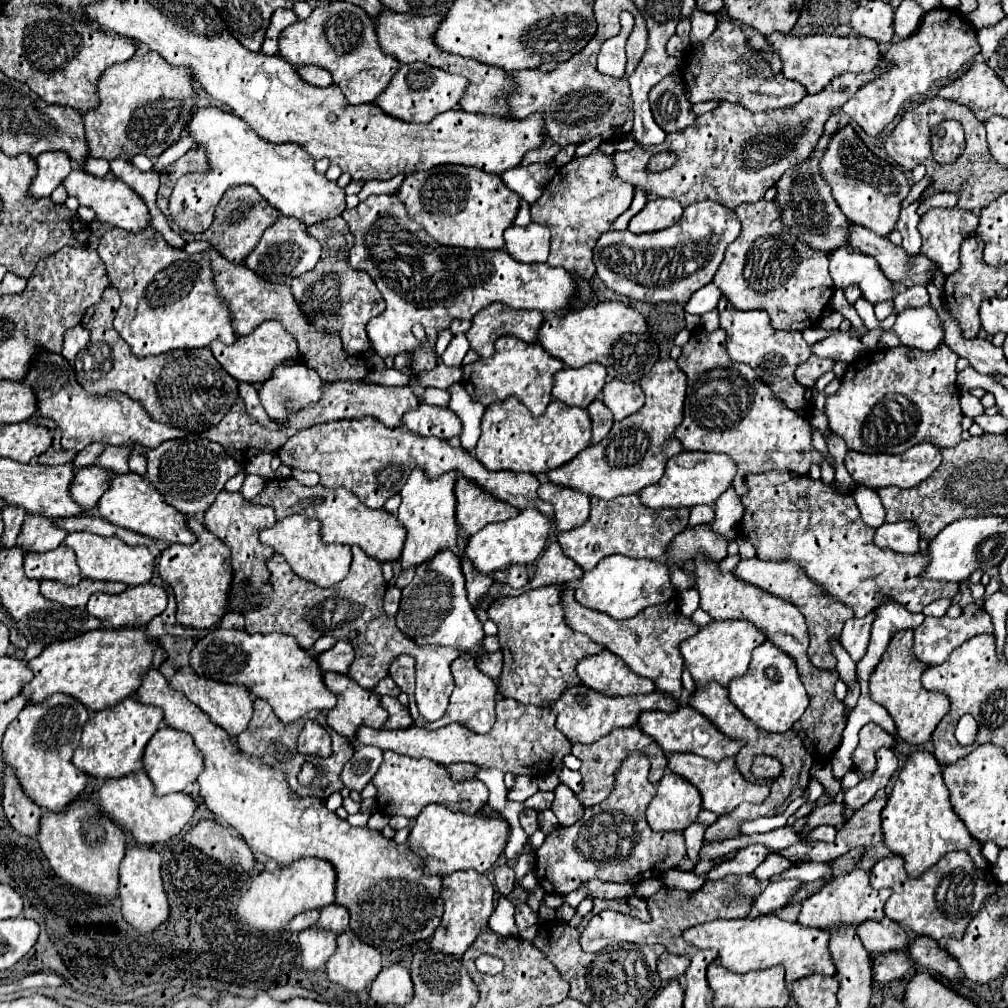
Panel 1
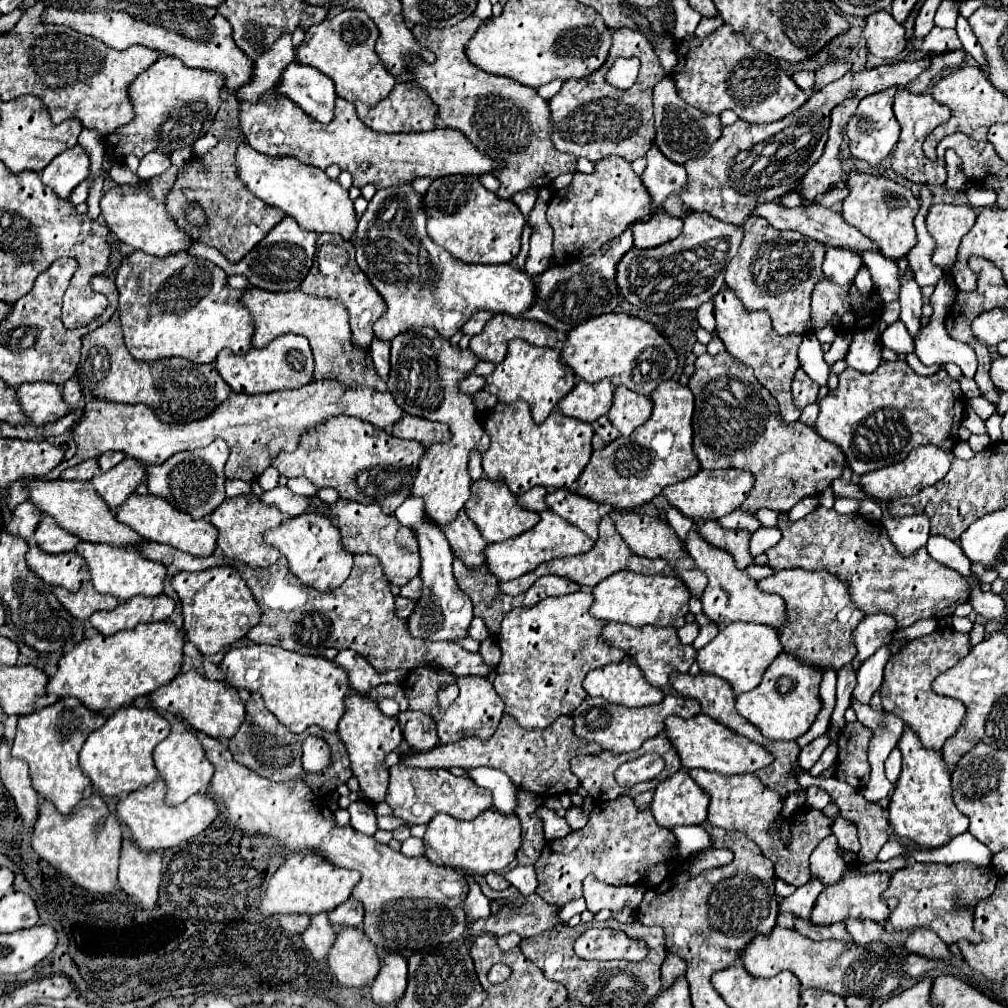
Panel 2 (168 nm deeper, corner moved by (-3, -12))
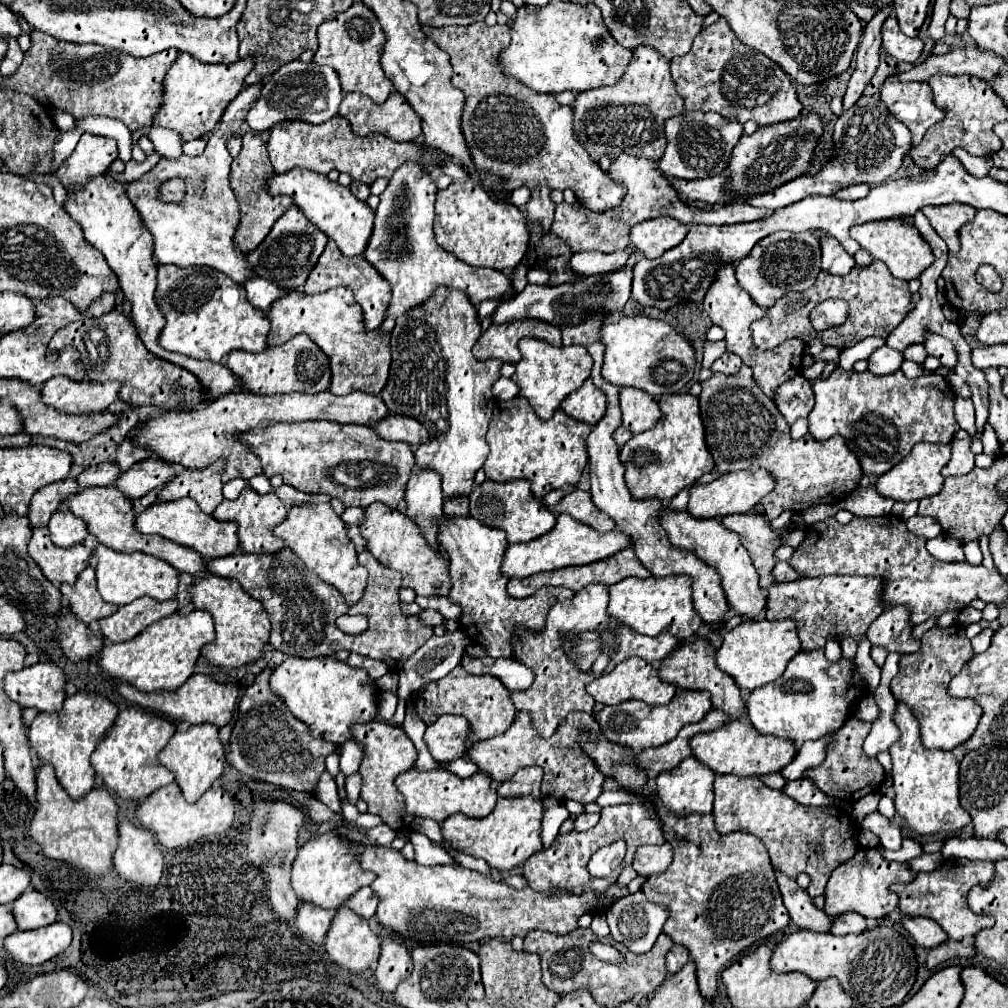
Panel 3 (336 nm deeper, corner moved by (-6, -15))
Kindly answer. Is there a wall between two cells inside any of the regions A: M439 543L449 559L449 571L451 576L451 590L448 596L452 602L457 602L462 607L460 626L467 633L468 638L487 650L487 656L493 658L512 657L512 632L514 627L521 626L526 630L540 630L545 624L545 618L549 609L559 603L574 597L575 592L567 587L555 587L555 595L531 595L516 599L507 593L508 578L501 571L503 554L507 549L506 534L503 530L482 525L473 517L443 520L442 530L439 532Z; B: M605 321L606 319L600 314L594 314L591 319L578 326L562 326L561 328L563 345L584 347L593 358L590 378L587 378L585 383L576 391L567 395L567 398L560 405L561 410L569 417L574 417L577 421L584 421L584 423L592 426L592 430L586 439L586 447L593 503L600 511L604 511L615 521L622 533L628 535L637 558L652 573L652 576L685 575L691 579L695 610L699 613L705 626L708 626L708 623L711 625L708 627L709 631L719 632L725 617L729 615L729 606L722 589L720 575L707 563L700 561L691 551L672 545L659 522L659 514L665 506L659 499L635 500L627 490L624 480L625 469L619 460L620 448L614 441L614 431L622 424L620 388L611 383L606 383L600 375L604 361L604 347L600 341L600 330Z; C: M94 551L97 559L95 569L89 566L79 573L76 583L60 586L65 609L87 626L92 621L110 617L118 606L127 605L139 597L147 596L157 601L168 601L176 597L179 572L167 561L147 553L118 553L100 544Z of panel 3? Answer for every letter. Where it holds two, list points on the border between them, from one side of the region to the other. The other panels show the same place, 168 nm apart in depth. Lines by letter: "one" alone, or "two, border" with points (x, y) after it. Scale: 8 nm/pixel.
A: one
B: two, border (591, 377), (591, 381), (606, 397), (606, 409), (601, 418), (592, 426)
C: two, border (94, 569), (96, 587), (100, 596), (117, 606)

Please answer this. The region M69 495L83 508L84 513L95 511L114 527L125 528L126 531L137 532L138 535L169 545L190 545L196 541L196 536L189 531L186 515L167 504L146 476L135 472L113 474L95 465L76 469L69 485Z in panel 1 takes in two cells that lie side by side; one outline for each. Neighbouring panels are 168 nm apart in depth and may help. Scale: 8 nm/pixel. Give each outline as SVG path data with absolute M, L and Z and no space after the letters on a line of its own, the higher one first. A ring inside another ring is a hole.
M95 465L76 469L69 485L69 495L83 508L84 513L93 512L101 496L108 490L112 475L107 469Z
M128 471L113 474L109 488L99 499L95 509L101 519L108 520L114 527L125 528L126 531L137 532L138 535L169 545L190 545L196 536L189 531L186 515L167 504L146 476Z

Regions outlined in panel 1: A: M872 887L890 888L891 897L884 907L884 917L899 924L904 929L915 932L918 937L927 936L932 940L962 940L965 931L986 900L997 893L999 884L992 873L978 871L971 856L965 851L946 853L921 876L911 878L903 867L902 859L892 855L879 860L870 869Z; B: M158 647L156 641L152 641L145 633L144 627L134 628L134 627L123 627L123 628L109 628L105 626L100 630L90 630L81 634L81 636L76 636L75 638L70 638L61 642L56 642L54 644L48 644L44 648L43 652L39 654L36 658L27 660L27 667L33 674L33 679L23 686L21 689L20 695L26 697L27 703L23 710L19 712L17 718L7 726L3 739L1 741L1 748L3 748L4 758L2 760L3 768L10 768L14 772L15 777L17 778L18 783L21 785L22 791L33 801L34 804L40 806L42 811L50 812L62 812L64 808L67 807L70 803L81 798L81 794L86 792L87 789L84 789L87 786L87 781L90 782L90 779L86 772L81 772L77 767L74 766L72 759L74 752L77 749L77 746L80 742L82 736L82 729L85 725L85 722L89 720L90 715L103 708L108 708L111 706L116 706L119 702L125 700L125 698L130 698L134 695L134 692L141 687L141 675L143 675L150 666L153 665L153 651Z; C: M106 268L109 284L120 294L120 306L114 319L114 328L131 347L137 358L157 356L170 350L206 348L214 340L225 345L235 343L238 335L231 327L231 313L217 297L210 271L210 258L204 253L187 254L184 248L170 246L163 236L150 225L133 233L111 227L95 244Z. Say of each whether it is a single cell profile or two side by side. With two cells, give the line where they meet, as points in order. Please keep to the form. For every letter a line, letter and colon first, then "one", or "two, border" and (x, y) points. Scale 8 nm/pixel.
A: one
B: two, border (27, 703), (38, 703), (55, 692), (62, 692), (74, 697), (90, 714)
C: one

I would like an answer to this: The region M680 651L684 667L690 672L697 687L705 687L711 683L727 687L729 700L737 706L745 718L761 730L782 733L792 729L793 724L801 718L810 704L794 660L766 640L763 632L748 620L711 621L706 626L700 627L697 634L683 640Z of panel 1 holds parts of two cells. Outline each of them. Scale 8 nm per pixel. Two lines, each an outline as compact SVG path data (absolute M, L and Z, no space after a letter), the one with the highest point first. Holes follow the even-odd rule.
M748 620L711 621L700 627L697 634L683 640L680 651L684 667L690 672L697 687L711 683L727 687L733 678L746 674L753 650L764 641L766 638L763 632Z
M766 640L753 650L746 674L733 678L727 686L728 697L757 728L769 733L782 733L805 713L810 704L794 660Z

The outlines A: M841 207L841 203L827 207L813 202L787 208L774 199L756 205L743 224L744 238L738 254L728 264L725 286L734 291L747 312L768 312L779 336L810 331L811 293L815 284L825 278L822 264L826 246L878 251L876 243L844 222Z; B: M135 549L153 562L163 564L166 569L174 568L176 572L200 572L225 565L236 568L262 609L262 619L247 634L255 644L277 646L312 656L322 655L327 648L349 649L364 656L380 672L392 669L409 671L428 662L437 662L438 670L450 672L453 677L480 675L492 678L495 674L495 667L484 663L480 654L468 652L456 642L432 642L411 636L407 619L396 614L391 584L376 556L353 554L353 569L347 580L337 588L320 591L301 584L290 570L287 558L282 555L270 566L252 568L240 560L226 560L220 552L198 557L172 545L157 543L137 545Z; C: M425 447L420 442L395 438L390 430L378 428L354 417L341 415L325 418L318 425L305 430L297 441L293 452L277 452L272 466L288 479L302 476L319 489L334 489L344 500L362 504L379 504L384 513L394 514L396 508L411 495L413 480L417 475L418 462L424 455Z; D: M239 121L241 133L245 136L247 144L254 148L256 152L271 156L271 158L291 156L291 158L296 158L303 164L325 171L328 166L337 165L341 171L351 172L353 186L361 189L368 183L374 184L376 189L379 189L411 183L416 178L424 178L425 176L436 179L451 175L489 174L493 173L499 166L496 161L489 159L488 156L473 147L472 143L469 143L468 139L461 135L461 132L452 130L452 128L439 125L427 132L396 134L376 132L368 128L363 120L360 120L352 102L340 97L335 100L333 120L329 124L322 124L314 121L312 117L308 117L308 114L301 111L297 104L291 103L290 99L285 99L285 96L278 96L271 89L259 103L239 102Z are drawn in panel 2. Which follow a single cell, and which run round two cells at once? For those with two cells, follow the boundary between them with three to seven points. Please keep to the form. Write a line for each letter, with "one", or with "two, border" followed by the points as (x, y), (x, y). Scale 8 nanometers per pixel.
A: two, border (751, 217), (757, 216), (765, 219), (777, 229), (799, 231), (818, 239), (826, 245)
B: one
C: one
D: one

